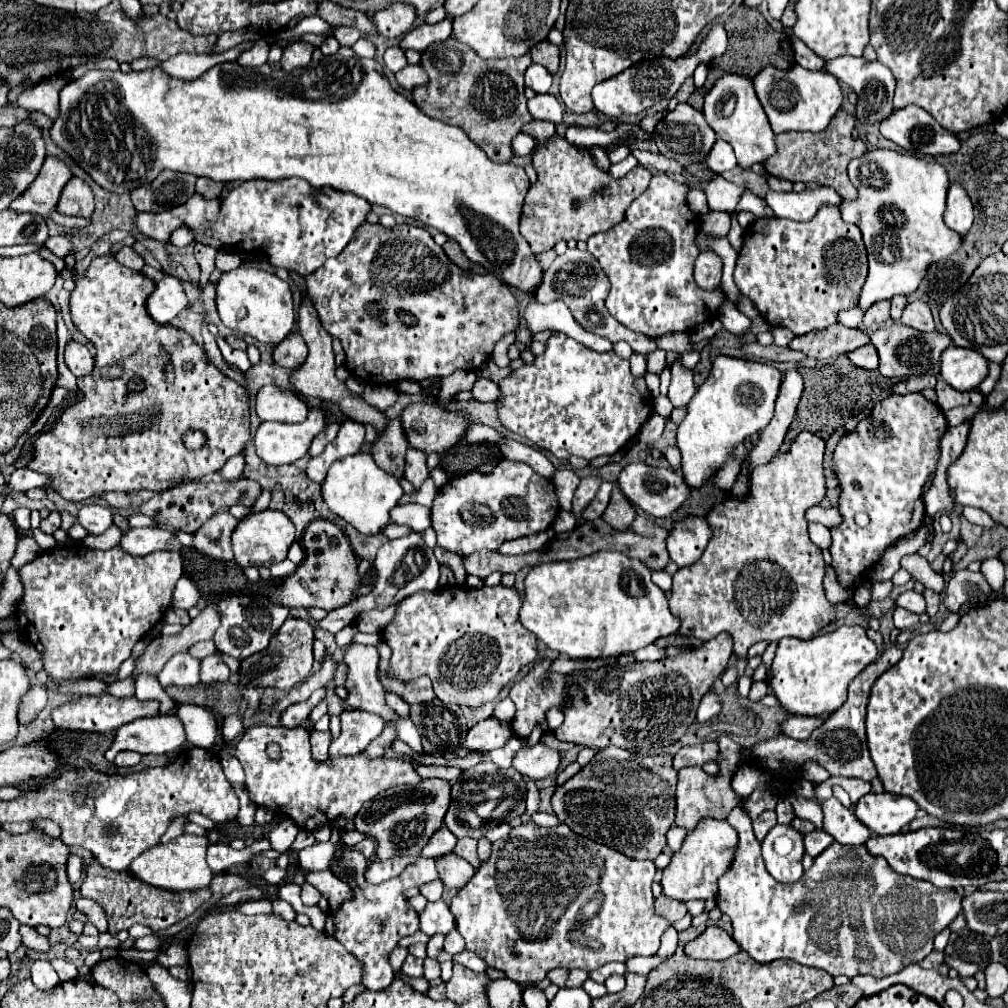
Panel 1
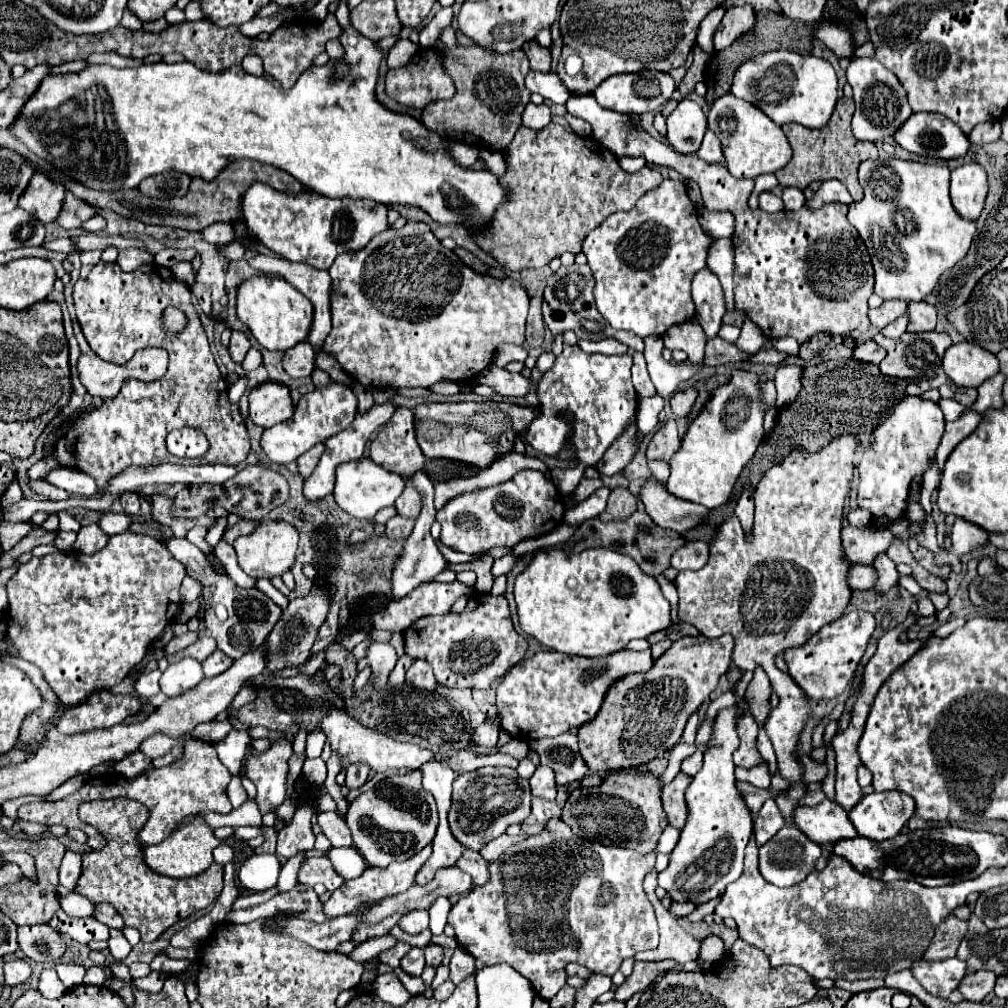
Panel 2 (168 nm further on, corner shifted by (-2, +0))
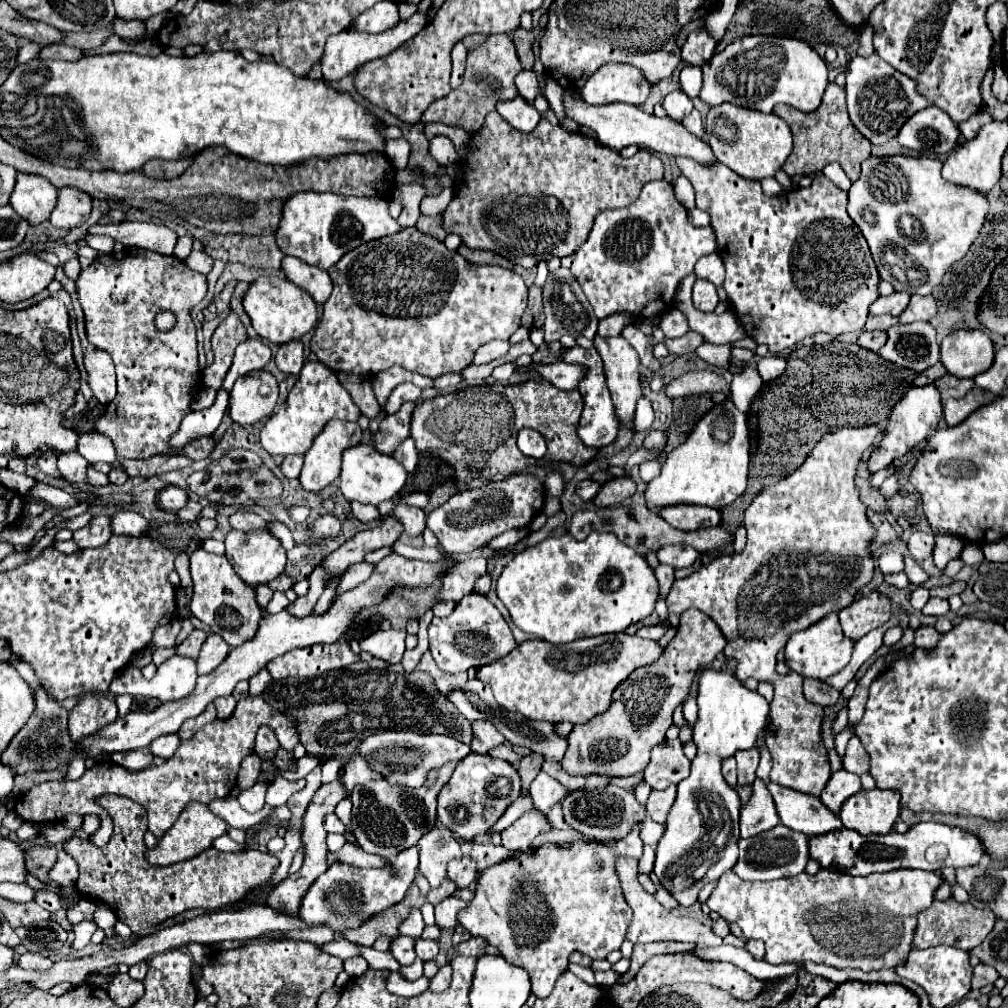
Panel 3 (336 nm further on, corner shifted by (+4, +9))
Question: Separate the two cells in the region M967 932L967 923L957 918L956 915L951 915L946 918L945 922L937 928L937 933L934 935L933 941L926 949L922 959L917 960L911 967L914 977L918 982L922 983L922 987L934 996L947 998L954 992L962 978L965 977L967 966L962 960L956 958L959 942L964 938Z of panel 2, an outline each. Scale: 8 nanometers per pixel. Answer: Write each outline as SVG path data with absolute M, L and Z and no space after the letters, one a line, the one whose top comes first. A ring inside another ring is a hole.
M956 915L949 916L938 926L937 933L922 955L922 959L926 959L927 962L935 962L956 957L959 942L964 938L966 932L966 922L957 918Z
M956 957L935 962L920 959L911 967L914 977L922 983L925 990L943 998L949 997L958 988L966 970L965 962Z

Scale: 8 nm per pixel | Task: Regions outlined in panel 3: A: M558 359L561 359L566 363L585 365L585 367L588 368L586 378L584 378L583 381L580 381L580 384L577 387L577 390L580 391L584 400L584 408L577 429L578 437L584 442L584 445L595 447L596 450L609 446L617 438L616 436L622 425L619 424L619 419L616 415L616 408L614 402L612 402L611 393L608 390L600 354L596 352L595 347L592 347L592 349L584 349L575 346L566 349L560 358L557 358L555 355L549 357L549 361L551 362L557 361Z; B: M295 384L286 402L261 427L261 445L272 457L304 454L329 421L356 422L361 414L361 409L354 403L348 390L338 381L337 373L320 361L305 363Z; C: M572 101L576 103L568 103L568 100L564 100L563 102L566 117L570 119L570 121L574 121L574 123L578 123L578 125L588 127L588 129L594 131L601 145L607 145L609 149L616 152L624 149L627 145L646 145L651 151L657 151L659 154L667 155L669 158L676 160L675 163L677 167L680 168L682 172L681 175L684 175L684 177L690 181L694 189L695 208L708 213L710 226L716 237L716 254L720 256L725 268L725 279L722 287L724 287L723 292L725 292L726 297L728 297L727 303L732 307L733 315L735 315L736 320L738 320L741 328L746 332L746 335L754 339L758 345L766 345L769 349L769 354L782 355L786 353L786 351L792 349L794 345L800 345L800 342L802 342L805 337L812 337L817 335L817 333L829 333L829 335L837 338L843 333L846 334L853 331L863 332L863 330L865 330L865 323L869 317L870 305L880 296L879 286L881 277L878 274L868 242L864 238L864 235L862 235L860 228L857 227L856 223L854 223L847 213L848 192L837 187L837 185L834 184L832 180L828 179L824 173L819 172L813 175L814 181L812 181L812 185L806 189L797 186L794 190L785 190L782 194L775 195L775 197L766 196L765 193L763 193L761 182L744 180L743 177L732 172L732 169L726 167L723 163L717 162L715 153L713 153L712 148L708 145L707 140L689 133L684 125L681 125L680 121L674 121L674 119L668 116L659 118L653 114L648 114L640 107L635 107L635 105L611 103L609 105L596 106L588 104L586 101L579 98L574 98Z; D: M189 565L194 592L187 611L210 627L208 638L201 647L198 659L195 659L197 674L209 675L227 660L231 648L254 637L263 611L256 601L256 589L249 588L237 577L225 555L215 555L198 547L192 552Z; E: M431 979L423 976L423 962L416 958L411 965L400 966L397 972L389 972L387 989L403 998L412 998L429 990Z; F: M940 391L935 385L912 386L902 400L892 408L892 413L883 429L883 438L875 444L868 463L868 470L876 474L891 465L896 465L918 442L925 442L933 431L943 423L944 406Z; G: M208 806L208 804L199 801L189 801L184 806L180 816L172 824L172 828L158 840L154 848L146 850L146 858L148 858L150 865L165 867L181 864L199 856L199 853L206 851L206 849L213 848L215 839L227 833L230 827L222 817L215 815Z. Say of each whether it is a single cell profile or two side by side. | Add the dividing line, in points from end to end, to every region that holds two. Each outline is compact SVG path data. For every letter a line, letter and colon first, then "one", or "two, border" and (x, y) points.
A: one
B: one
C: two, border (674, 158), (686, 156), (705, 166), (713, 166), (716, 161)
D: two, border (210, 631), (219, 634), (231, 647)
E: two, border (396, 972), (405, 979), (412, 981), (423, 976)
F: one
G: one

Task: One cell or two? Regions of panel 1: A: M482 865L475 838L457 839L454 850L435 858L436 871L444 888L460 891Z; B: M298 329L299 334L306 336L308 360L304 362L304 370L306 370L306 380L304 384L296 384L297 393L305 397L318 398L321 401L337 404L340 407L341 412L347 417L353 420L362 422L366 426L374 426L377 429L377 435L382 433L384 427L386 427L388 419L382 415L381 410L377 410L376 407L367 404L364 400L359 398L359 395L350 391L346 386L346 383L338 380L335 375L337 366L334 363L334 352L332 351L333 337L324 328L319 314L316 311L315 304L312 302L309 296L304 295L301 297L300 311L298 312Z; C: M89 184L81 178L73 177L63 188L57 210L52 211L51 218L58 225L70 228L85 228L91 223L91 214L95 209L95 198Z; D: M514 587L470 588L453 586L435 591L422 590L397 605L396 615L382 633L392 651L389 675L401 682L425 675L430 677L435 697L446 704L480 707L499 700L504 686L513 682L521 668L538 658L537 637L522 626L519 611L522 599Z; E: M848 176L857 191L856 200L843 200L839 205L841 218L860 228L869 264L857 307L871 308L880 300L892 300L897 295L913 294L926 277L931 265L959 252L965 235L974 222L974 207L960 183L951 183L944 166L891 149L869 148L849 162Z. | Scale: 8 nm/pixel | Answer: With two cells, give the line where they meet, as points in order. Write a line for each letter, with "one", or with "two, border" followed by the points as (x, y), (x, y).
A: two, border (451, 852), (463, 857), (475, 869)
B: one
C: two, border (56, 210), (65, 215), (90, 217)
D: one
E: two, border (950, 182), (946, 190), (946, 203), (942, 219), (950, 228), (963, 234)

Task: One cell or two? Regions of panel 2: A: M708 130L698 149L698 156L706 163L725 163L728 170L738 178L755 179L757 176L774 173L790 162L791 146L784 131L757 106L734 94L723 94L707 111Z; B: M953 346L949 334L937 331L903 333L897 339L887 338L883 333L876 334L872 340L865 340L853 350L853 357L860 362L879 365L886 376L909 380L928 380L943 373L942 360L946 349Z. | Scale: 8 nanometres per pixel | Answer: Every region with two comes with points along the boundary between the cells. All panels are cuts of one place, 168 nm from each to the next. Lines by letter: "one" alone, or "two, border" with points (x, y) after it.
A: two, border (708, 129), (713, 132), (721, 143), (725, 162)
B: two, border (872, 340), (885, 351), (879, 365)

